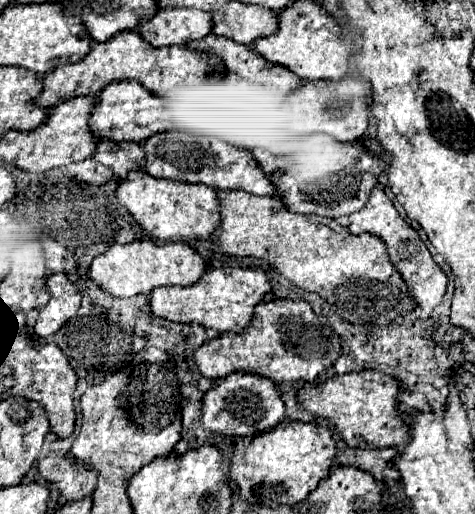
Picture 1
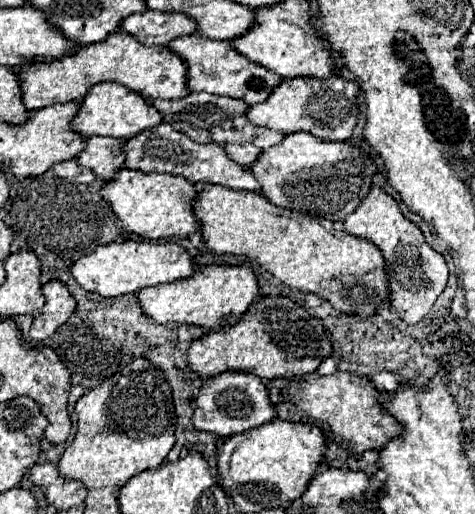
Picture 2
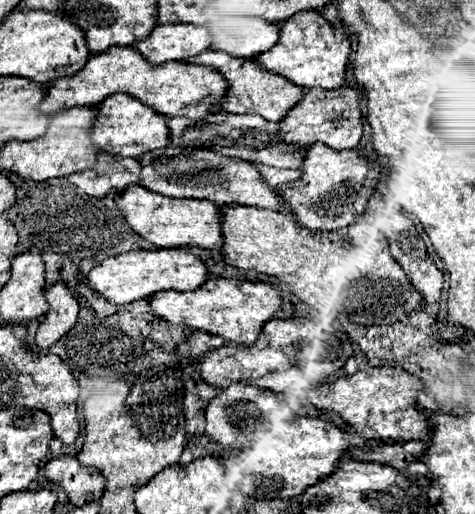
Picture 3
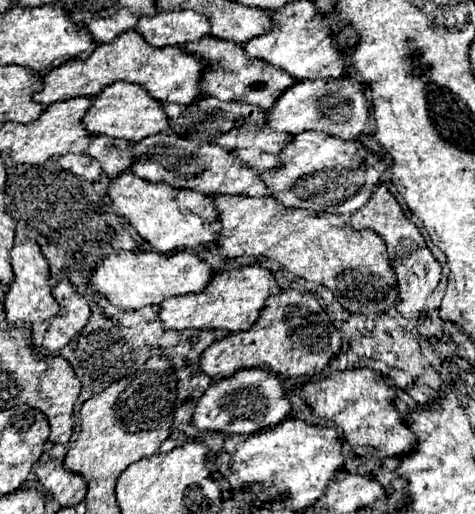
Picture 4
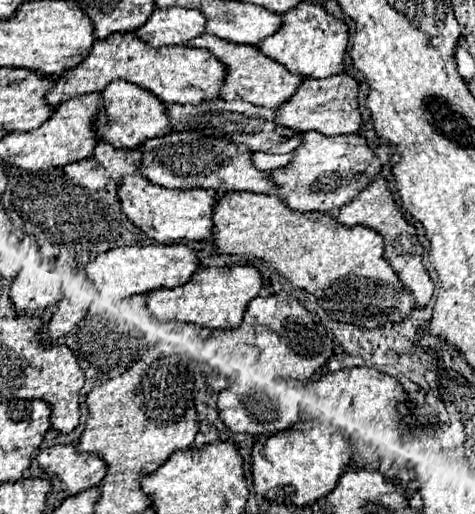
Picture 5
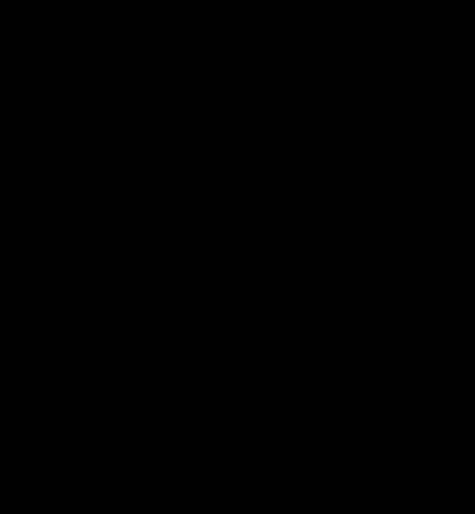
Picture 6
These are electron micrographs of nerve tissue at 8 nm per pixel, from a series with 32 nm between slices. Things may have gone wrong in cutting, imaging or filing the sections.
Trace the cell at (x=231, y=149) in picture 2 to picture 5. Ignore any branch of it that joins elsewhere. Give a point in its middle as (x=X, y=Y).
(x=266, y=163)

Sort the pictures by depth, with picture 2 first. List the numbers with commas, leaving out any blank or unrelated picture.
2, 4, 1, 3, 5

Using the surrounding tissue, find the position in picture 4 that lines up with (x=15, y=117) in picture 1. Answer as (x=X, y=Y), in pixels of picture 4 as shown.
(x=17, y=112)

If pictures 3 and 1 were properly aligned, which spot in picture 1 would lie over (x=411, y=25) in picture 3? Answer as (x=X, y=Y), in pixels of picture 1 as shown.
(x=423, y=20)

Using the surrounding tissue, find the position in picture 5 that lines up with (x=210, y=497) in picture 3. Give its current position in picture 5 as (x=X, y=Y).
(x=223, y=482)

